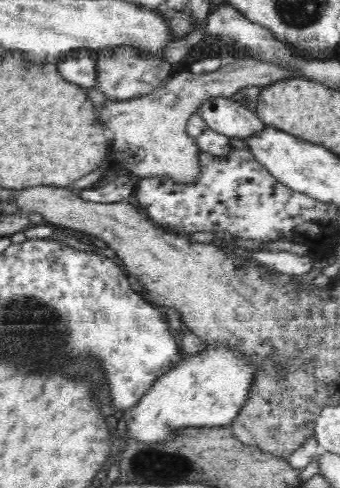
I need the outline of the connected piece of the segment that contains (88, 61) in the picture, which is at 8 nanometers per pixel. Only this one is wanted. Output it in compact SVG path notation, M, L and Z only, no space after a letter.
M75 49L66 58L56 63L61 76L68 82L84 88L94 88L97 81L97 51Z

